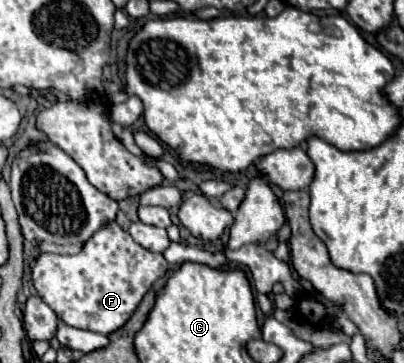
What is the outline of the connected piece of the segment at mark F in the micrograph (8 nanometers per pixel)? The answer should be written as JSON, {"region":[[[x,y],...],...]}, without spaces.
{"region":[[[114,222],[96,232],[74,256],[40,256],[32,268],[32,282],[38,296],[56,312],[58,320],[108,336],[128,322],[152,282],[164,276],[166,270],[168,262],[162,254],[148,252]]]}

